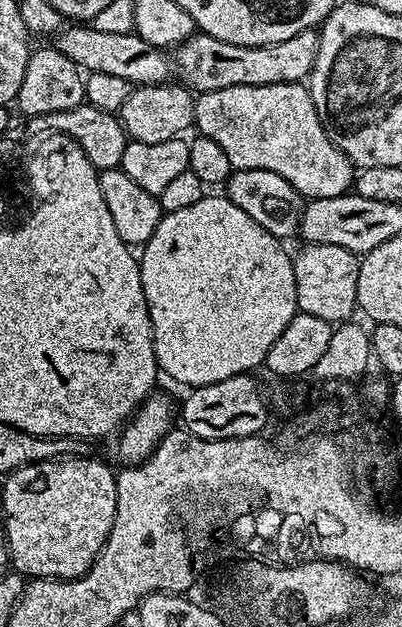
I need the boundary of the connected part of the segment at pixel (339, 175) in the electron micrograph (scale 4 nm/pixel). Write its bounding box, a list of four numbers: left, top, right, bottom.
[194,82,356,200]

